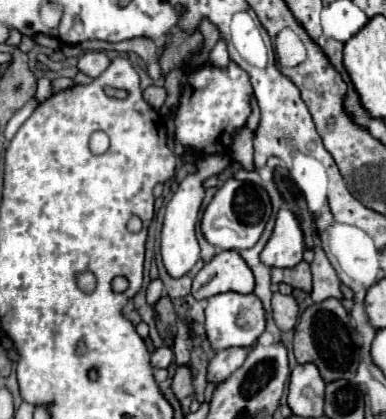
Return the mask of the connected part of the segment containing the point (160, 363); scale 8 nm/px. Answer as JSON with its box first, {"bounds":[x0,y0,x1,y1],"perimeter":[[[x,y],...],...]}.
{"bounds":[151,347,175,367],"perimeter":[[[161,347],[161,349],[157,349],[157,351],[151,355],[151,365],[153,365],[153,367],[169,367],[169,365],[173,363],[173,359],[175,359],[173,351],[171,351],[169,347]]]}

